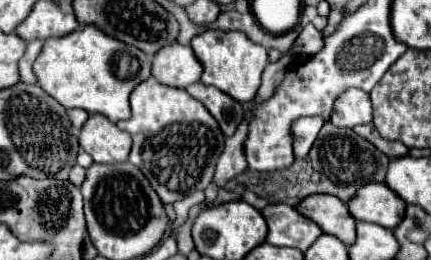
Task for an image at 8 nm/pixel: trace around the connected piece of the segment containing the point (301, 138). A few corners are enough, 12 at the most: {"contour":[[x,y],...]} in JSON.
{"contour":[[320,115],[298,119],[294,155],[310,151],[324,119]]}

